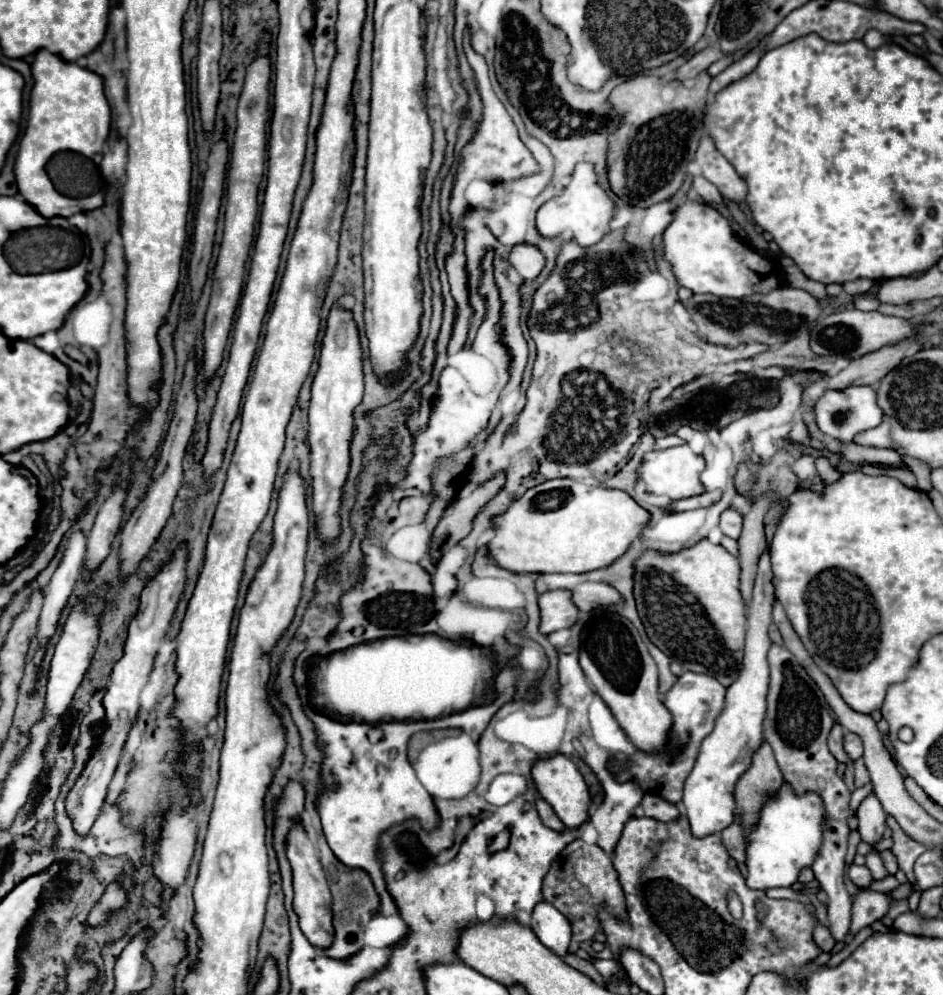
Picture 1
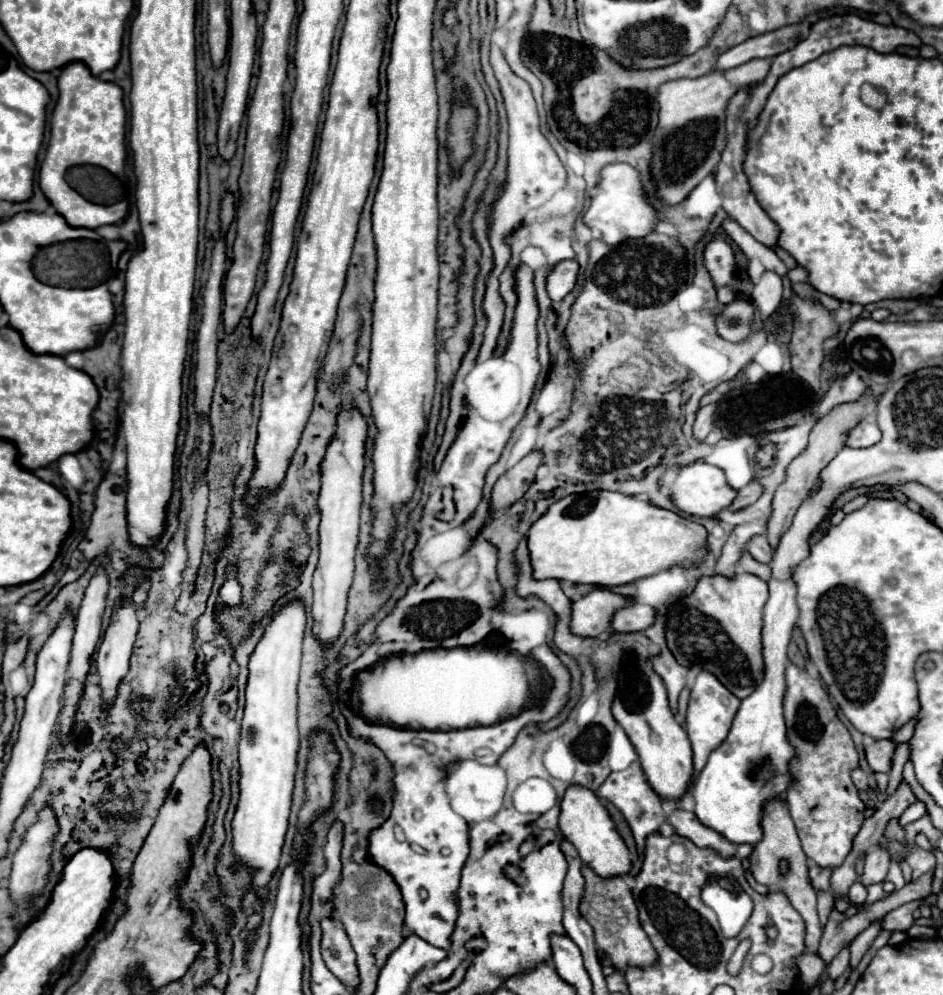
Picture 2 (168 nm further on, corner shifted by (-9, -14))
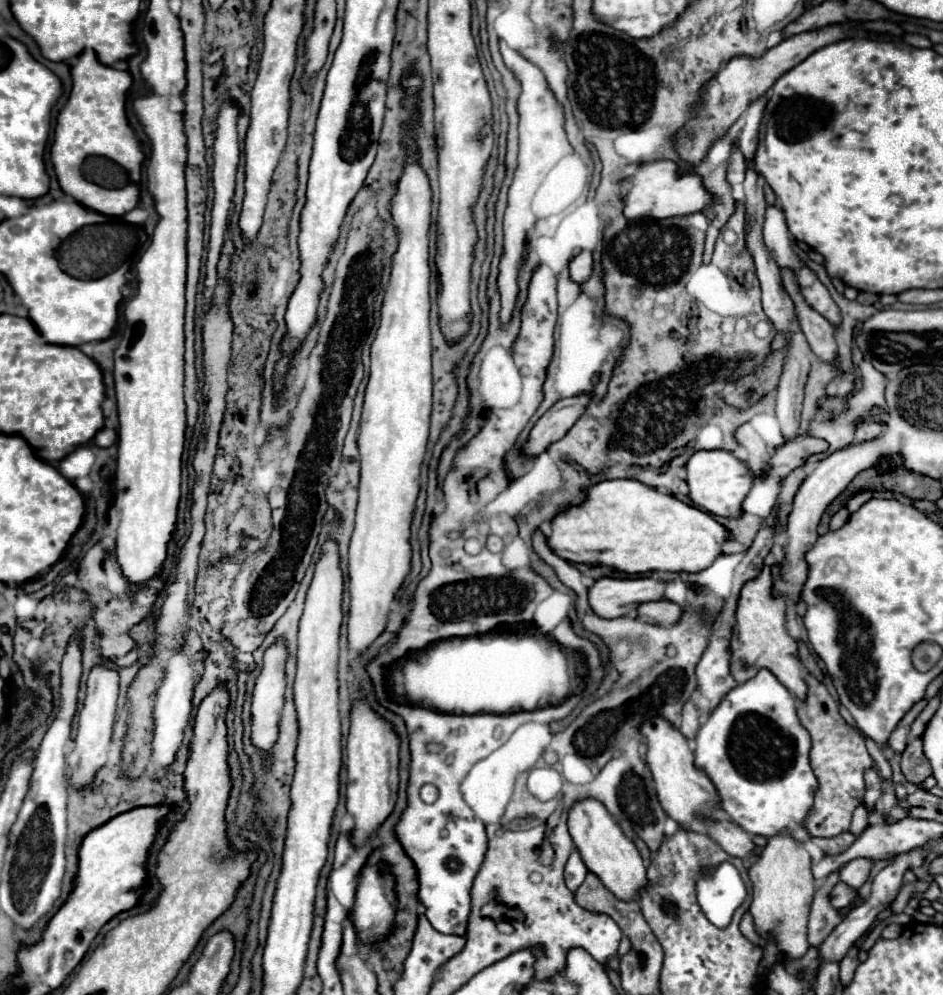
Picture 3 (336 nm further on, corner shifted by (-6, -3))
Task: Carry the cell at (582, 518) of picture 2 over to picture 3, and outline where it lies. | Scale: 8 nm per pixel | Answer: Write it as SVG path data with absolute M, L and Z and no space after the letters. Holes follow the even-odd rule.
M613 479L589 487L587 501L581 507L571 507L569 511L557 515L551 521L551 527L553 533L547 537L547 541L559 557L571 563L599 563L617 567L617 571L629 575L651 571L699 573L721 555L721 545L729 537L727 529L703 509L687 505L673 495L663 495L657 489L647 487L641 481L633 479Z

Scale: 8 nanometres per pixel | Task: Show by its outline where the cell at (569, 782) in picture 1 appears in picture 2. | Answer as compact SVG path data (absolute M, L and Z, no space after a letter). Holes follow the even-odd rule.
M572 784L566 788L560 802L560 832L576 846L582 862L590 866L598 876L620 876L630 870L628 848L618 836L606 808L600 804L598 796L590 788L584 788L580 784Z

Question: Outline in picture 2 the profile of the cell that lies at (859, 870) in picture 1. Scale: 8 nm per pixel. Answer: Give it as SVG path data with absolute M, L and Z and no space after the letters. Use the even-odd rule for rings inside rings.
M854 882L852 888L848 890L848 900L854 904L854 906L862 906L866 902L866 896L868 896L868 890L864 884L860 882Z

